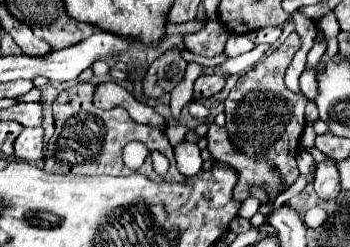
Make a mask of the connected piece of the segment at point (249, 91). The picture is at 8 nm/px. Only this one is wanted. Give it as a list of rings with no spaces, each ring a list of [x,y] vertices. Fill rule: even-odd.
[[[294,32],[286,38],[286,42],[274,50],[264,62],[256,64],[250,72],[240,76],[236,86],[230,90],[226,98],[226,130],[234,144],[242,148],[248,156],[266,156],[274,160],[276,168],[282,172],[282,180],[286,186],[292,186],[300,176],[296,166],[296,154],[300,150],[300,136],[304,132],[304,108],[306,96],[294,94],[284,84],[284,72],[292,60],[292,56],[300,48],[300,36]]]

